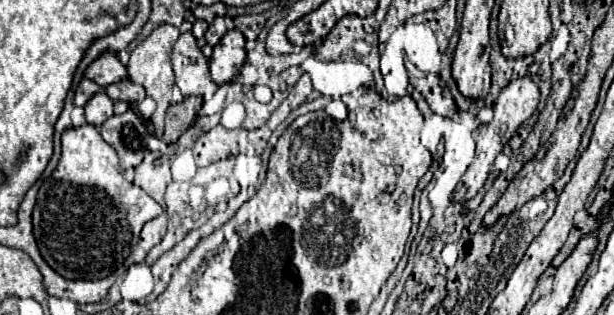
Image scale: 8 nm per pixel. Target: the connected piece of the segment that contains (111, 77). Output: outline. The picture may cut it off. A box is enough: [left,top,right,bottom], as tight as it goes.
[85,50,127,88]

